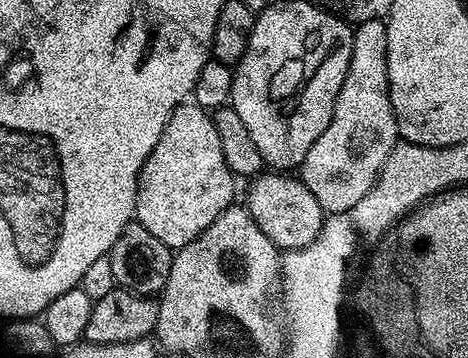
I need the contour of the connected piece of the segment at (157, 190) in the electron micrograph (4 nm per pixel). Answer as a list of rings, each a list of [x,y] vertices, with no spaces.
[[[192,102],[181,104],[167,118],[159,142],[155,142],[141,167],[137,179],[136,223],[147,226],[171,250],[187,246],[187,242],[199,238],[234,203],[233,183],[235,177],[227,166],[227,158],[223,158],[219,130],[215,130],[212,115]]]

